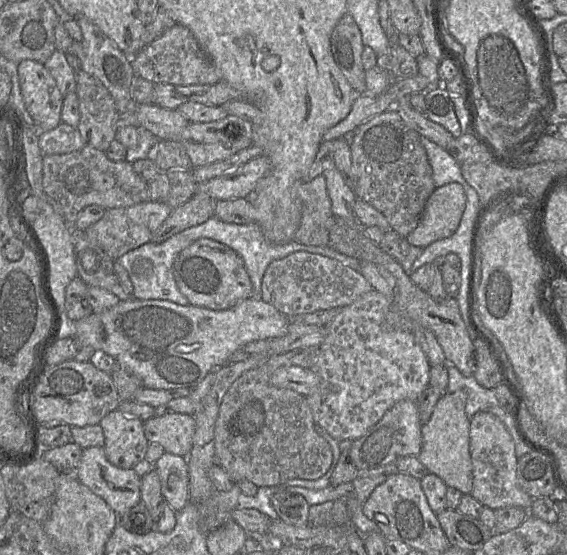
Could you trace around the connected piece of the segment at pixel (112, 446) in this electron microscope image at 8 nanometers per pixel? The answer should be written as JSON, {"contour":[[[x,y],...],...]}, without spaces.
{"contour":[[[118,409],[109,412],[99,423],[104,434],[104,450],[113,465],[133,468],[145,459],[149,442],[144,433],[144,422],[128,417]]]}

